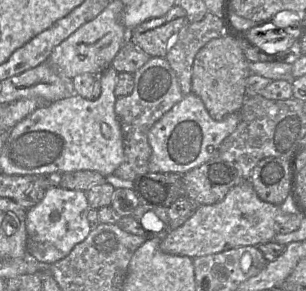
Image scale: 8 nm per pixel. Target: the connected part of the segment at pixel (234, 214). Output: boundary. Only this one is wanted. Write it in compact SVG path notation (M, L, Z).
M249 180L240 181L218 203L199 205L181 226L163 230L159 243L161 251L180 256L196 257L220 253L229 249L268 243L277 234L276 216L282 207L261 200Z

